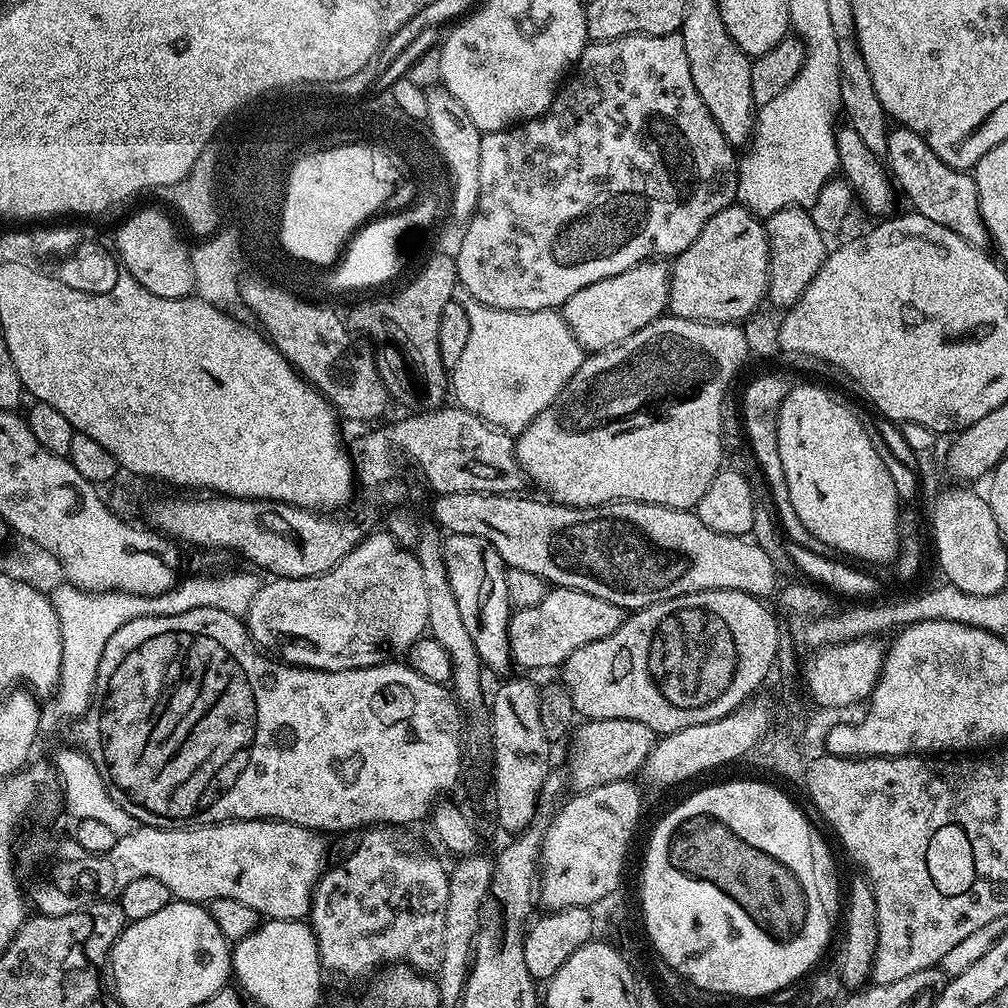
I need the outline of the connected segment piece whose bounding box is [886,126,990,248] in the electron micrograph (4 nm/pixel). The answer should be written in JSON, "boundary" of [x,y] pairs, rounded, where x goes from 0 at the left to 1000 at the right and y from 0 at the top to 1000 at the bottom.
{"boundary":[[[889,125],[882,130],[879,166],[892,189],[901,193],[905,201],[902,203],[911,212],[923,216],[923,220],[931,220],[931,224],[938,224],[938,228],[946,228],[946,232],[954,232],[954,236],[966,244],[976,246],[981,241],[980,225],[970,208],[967,178],[959,170],[938,165],[907,129]]]}

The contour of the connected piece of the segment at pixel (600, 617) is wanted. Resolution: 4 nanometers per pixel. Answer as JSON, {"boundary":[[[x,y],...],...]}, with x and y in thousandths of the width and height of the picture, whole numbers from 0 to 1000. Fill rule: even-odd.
{"boundary":[[[545,582],[542,593],[538,593],[534,601],[513,603],[504,614],[504,636],[509,656],[520,663],[555,664],[573,641],[609,629],[620,613],[620,604],[611,603],[609,597],[601,597],[601,593],[589,593],[589,589],[568,583]]]}

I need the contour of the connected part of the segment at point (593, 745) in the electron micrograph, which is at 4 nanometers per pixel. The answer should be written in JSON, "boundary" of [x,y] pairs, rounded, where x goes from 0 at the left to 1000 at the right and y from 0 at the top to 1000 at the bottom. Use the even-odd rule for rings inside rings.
{"boundary":[[[621,712],[579,714],[566,731],[567,742],[563,748],[563,770],[568,783],[592,782],[601,776],[630,771],[652,733],[652,727],[647,726],[645,720],[637,720],[637,716]]]}

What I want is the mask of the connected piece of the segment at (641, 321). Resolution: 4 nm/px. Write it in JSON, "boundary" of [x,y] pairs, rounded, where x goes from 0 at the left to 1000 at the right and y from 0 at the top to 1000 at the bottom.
{"boundary":[[[648,256],[625,268],[617,268],[617,272],[597,276],[597,280],[577,284],[558,304],[561,321],[580,350],[596,349],[616,341],[625,331],[633,331],[637,323],[663,310],[664,273],[664,263],[658,257]]]}

